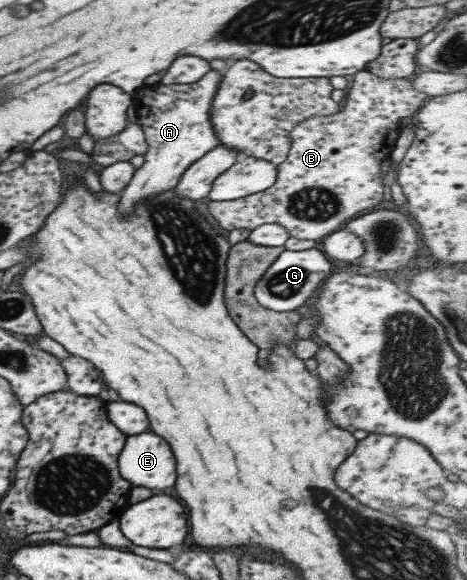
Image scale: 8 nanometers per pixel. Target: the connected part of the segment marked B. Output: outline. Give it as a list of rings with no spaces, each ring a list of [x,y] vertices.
[[[364,70],[352,75],[352,85],[344,95],[346,101],[341,111],[334,115],[305,119],[291,129],[291,142],[286,159],[277,165],[275,182],[268,189],[230,201],[208,202],[208,213],[220,229],[251,230],[263,223],[277,223],[289,231],[289,237],[318,241],[329,233],[342,229],[342,225],[351,219],[372,211],[372,207],[380,203],[384,195],[384,185],[378,176],[379,163],[393,150],[394,141],[401,129],[401,119],[412,118],[428,97],[421,91],[412,89],[410,79],[386,80]]]

